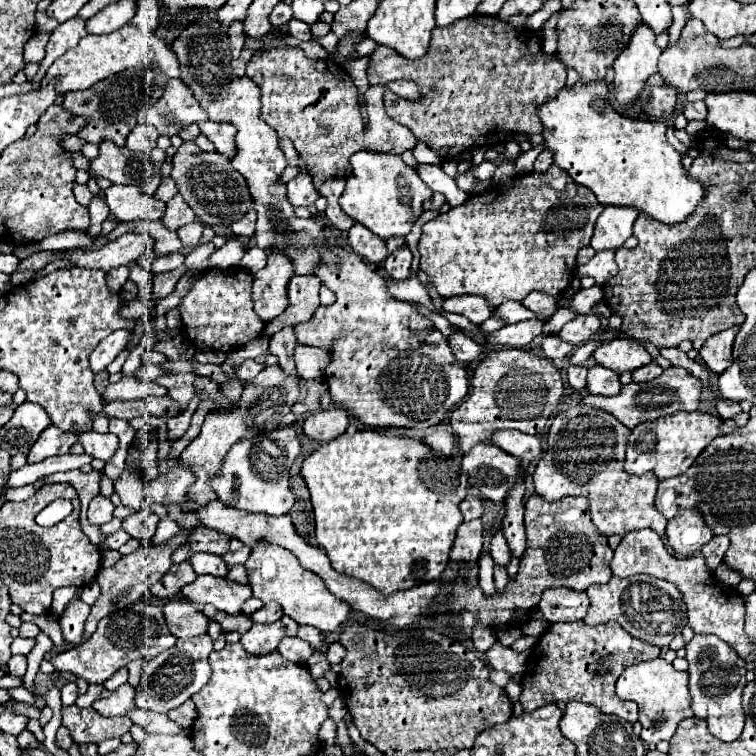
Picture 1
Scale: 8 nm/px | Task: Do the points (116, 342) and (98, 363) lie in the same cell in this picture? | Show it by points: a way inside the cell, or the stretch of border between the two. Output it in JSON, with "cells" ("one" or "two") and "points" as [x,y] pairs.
{"cells":"one","points":[[111,351]]}

